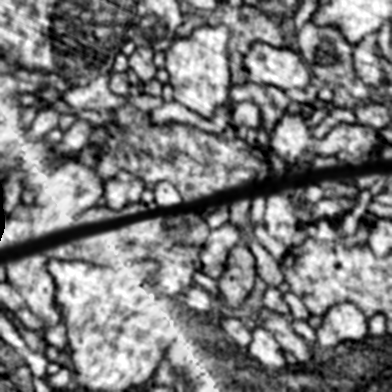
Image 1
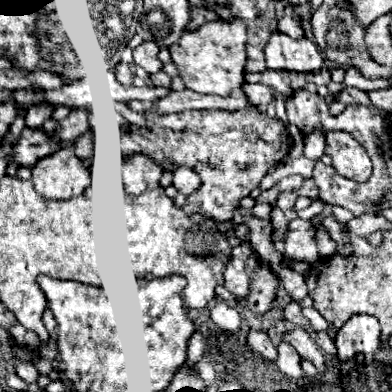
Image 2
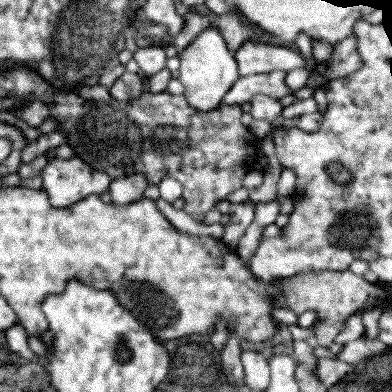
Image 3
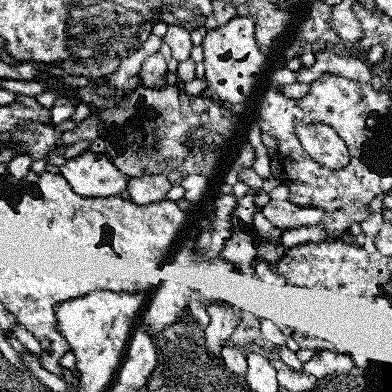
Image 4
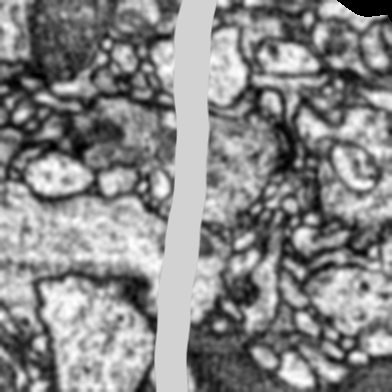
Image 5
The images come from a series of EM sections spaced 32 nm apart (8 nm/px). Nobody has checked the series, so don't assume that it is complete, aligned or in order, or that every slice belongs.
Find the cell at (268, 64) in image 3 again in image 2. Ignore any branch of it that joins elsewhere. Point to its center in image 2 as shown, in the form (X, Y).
(283, 53)

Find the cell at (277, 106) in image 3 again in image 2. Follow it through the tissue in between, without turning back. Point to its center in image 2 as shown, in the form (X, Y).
(257, 94)

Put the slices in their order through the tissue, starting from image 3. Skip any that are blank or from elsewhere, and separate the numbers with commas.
3, 4, 5, 1, 2

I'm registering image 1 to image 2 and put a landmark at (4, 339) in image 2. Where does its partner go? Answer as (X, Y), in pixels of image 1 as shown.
(14, 326)

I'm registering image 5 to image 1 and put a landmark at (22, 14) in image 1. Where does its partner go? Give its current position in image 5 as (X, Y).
(3, 9)

